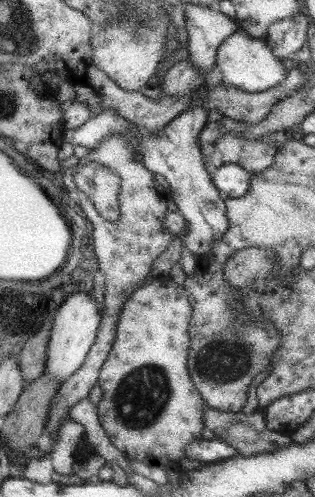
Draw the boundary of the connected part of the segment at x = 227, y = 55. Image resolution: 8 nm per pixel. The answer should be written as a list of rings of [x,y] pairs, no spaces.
[[[237,31],[226,36],[219,44],[215,54],[214,67],[221,74],[220,84],[249,93],[264,91],[275,86],[284,79],[287,72],[281,66],[280,60],[271,55],[271,51],[263,42]]]

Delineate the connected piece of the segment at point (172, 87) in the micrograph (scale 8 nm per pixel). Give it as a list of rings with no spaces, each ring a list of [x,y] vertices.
[[[184,59],[176,62],[165,71],[162,81],[163,95],[179,98],[190,94],[202,83],[202,74],[198,74],[190,60]]]

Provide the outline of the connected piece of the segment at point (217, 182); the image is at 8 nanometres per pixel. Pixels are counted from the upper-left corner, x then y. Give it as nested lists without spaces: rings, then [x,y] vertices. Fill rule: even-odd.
[[[235,164],[215,167],[215,170],[209,175],[215,189],[223,192],[229,198],[237,198],[239,195],[245,194],[249,188],[249,179],[252,177],[252,174]]]

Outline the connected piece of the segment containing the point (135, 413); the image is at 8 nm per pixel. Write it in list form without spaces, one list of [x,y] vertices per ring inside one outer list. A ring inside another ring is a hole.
[[[173,281],[169,286],[145,283],[123,299],[114,324],[115,336],[111,350],[98,374],[97,386],[103,392],[96,410],[99,424],[111,445],[120,450],[126,460],[145,461],[165,469],[167,462],[179,461],[184,456],[183,448],[189,442],[201,439],[204,404],[191,383],[186,367],[189,346],[186,330],[191,313],[186,291],[173,284]]]

